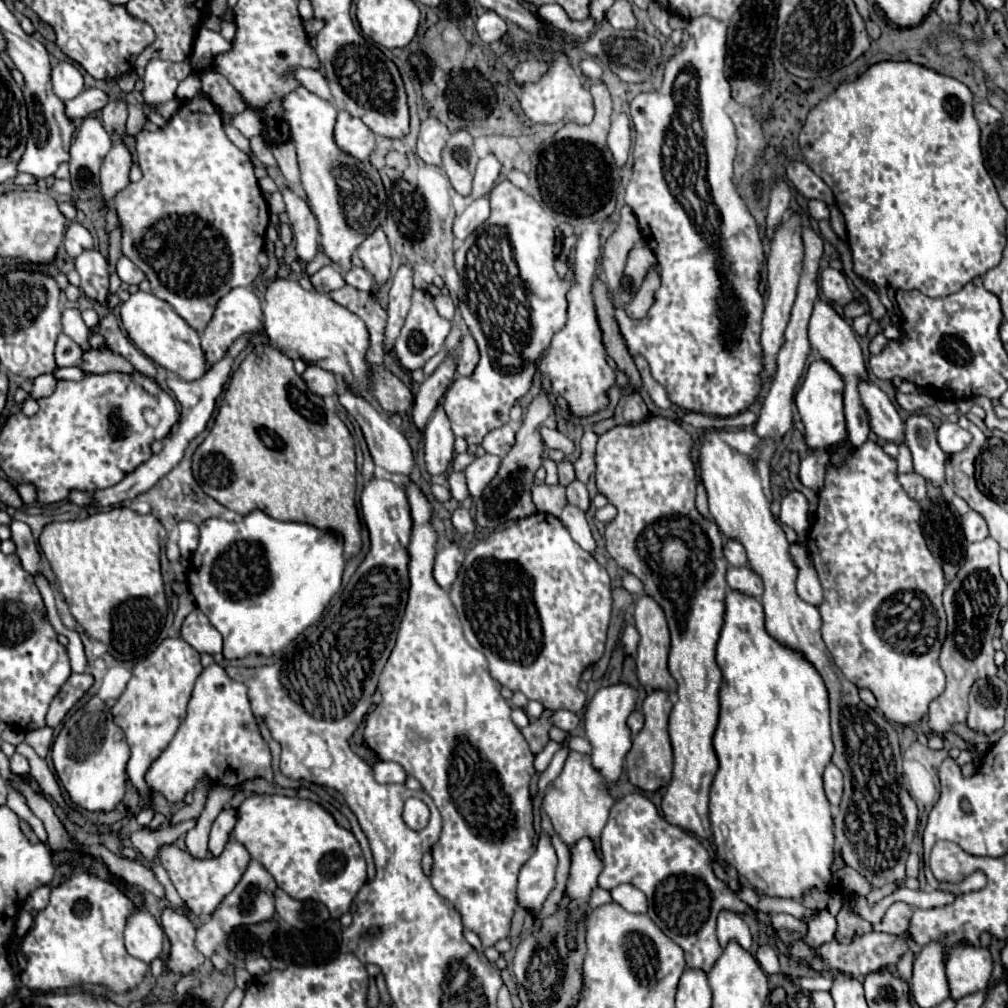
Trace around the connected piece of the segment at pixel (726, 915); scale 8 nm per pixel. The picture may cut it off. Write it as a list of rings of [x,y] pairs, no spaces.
[[[720,912],[716,936],[718,936],[718,942],[722,948],[726,948],[730,940],[738,942],[742,948],[750,948],[750,944],[752,944],[748,924],[742,920],[742,916],[738,916],[734,912]]]

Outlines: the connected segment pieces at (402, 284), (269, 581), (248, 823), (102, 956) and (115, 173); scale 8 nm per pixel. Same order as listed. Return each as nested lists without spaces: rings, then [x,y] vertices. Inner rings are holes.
[[[400,266],[400,270],[394,276],[394,284],[390,288],[390,302],[388,302],[388,320],[386,320],[386,332],[384,332],[384,350],[390,352],[394,348],[394,342],[402,330],[402,324],[406,320],[406,314],[410,310],[410,298],[412,298],[412,266]]]
[[[254,510],[240,522],[208,518],[200,524],[200,544],[192,554],[188,586],[196,606],[224,638],[224,658],[244,658],[250,652],[272,656],[314,624],[338,592],[344,572],[344,542],[338,534],[302,522],[280,522]]]
[[[252,796],[238,808],[238,820],[232,830],[234,840],[240,842],[254,860],[258,860],[282,888],[294,900],[320,900],[330,910],[332,918],[340,918],[348,912],[354,896],[366,884],[366,862],[356,836],[350,830],[340,828],[334,818],[318,804],[300,798],[286,796]]]
[[[76,868],[70,880],[66,880],[66,884],[52,888],[48,906],[36,914],[32,928],[22,938],[22,952],[28,960],[26,970],[20,974],[22,984],[26,984],[30,990],[46,990],[46,992],[78,986],[80,982],[102,984],[114,992],[126,992],[138,986],[144,974],[148,972],[148,966],[142,964],[142,960],[134,960],[124,948],[124,928],[134,908],[136,908],[134,902],[118,886],[114,886],[108,880],[102,880],[92,872]]]
[[[112,138],[112,150],[104,158],[104,164],[100,168],[100,196],[102,204],[114,200],[114,196],[124,190],[130,184],[130,166],[132,156],[128,148],[124,146],[122,138]]]

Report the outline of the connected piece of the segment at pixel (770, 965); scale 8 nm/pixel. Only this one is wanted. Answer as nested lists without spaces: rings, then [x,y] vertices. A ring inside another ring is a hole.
[[[764,944],[764,946],[758,948],[756,960],[760,962],[760,966],[762,966],[762,970],[764,970],[766,974],[776,974],[776,972],[780,970],[780,968],[778,968],[778,954],[776,954],[776,950],[774,950],[772,946],[768,946],[768,944]]]

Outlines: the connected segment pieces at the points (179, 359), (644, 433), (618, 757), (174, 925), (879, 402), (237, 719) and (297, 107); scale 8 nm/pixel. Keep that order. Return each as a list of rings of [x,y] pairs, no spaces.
[[[138,290],[130,294],[130,298],[120,306],[120,318],[124,330],[128,332],[128,338],[156,364],[164,366],[166,370],[178,374],[188,382],[204,376],[206,364],[200,348],[200,336],[170,308],[170,304],[150,292]]]
[[[652,414],[640,424],[622,424],[598,438],[596,446],[596,488],[618,510],[616,518],[606,526],[606,550],[618,566],[644,582],[646,596],[654,598],[668,620],[672,634],[672,648],[668,668],[678,684],[678,702],[670,714],[670,742],[674,750],[672,780],[662,796],[664,818],[698,838],[710,838],[708,822],[708,792],[712,778],[718,770],[718,758],[712,746],[712,736],[718,722],[718,688],[722,684],[722,672],[714,660],[718,634],[724,622],[724,592],[726,592],[726,568],[728,562],[722,554],[722,536],[716,524],[704,520],[696,506],[696,468],[690,458],[692,438],[674,422],[660,414]]]
[[[618,682],[618,684],[612,684],[612,686],[600,688],[594,694],[592,702],[588,704],[588,710],[586,710],[586,716],[584,716],[586,738],[592,744],[592,764],[604,776],[606,786],[612,786],[618,780],[618,776],[622,772],[624,758],[626,758],[628,750],[632,748],[632,732],[630,732],[626,720],[636,706],[636,698],[638,698],[636,688],[632,688],[630,684]]]
[[[166,908],[162,912],[162,928],[172,942],[170,956],[166,960],[168,970],[172,972],[190,972],[204,962],[204,956],[194,948],[194,924],[188,914]]]
[[[870,380],[858,382],[860,402],[870,418],[872,432],[882,438],[900,444],[904,440],[904,420],[896,412],[890,398]]]
[[[218,664],[204,668],[198,676],[188,702],[186,720],[168,748],[152,762],[144,778],[152,792],[162,794],[168,802],[182,802],[206,776],[212,784],[222,782],[222,786],[232,788],[254,778],[266,778],[274,784],[272,754],[258,730],[256,716],[252,714],[248,688],[242,682],[232,680]]]
[[[296,88],[282,98],[282,108],[284,120],[290,126],[290,140],[298,154],[302,190],[320,226],[320,248],[342,268],[342,272],[348,272],[356,246],[386,220],[382,180],[370,162],[358,162],[352,156],[338,152],[332,134],[338,110],[328,100],[322,100],[306,88]]]

